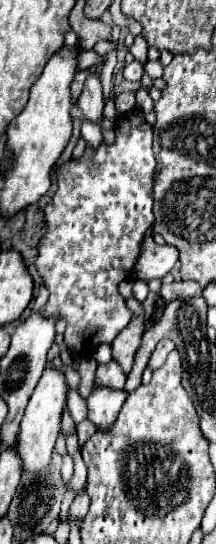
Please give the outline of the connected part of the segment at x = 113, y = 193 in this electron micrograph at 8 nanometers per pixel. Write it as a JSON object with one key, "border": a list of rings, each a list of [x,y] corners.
{"border":[[[134,109],[130,113],[126,113],[122,119],[118,119],[116,123],[116,143],[114,145],[100,145],[96,151],[88,151],[76,159],[76,161],[68,161],[64,163],[60,169],[58,169],[58,191],[54,193],[52,201],[46,205],[44,213],[46,213],[46,223],[48,223],[48,233],[46,237],[40,241],[40,247],[38,247],[38,259],[36,259],[36,269],[40,273],[40,277],[46,281],[48,289],[50,289],[50,299],[44,307],[44,313],[48,317],[54,315],[60,315],[68,321],[68,327],[66,327],[66,333],[64,333],[64,343],[80,357],[86,357],[86,355],[92,355],[96,351],[96,347],[100,343],[112,343],[114,337],[128,325],[132,313],[130,309],[126,307],[126,301],[118,295],[118,283],[128,279],[134,271],[134,265],[136,265],[136,259],[140,255],[140,245],[142,245],[142,239],[144,239],[144,233],[146,229],[154,223],[154,215],[152,215],[152,177],[154,177],[154,171],[156,171],[156,159],[154,159],[154,153],[152,153],[152,127],[144,121],[144,113]]]}

